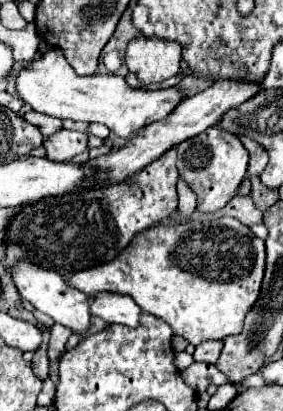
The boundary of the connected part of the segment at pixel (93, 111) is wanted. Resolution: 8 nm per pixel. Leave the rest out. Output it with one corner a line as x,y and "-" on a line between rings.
49,50
39,60
27,64
17,76
17,92
35,112
61,120
71,118
87,124
99,122
121,138
129,138
135,128
149,126
149,122
165,120
183,100
183,90
177,86
165,90
133,90
127,80
117,74
79,76
59,50

